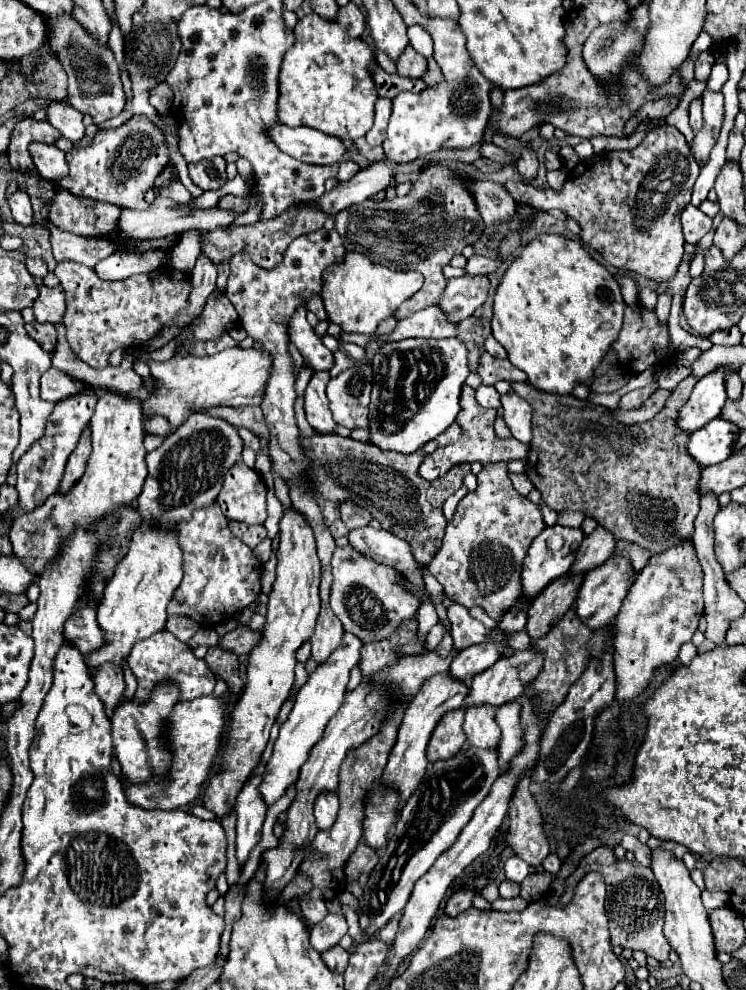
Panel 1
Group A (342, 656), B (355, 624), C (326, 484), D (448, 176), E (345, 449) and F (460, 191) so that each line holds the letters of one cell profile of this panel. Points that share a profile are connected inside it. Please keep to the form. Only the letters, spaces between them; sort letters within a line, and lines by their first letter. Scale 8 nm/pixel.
A
B
C E
D F

